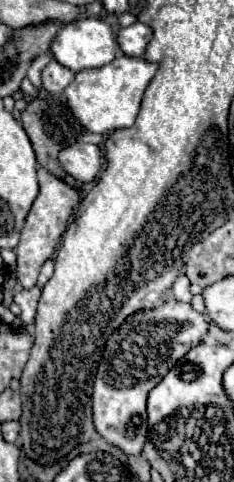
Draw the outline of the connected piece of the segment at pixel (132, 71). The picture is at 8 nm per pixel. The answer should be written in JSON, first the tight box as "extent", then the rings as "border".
{"extent":[63,54,157,136],"border":[[[119,54],[113,62],[101,68],[77,72],[73,82],[63,90],[63,96],[67,100],[65,104],[85,130],[107,136],[107,132],[115,128],[129,128],[135,124],[143,92],[155,72],[157,64]]]}

